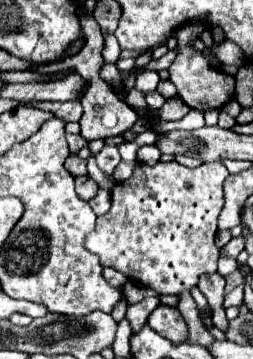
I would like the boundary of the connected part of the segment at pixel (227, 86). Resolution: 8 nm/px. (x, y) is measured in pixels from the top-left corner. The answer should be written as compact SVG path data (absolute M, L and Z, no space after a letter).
M191 21L183 27L179 27L175 31L175 37L179 39L179 55L175 57L175 61L169 67L169 79L171 83L177 87L177 95L191 107L197 111L211 111L211 109L221 109L225 103L229 103L235 95L235 77L227 75L223 71L217 71L209 65L209 61L205 59L203 53L195 51L189 41L193 37L197 37L203 29L207 29L207 25L203 21Z

